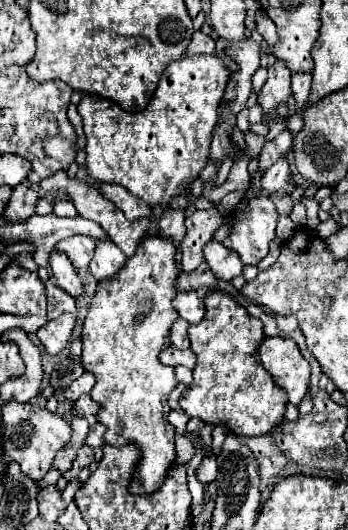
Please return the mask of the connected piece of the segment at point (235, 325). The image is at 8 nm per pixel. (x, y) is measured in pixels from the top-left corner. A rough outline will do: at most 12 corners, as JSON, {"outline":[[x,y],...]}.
{"outline":[[219,290],[189,326],[181,408],[269,434],[287,398],[257,358],[261,320]]}

